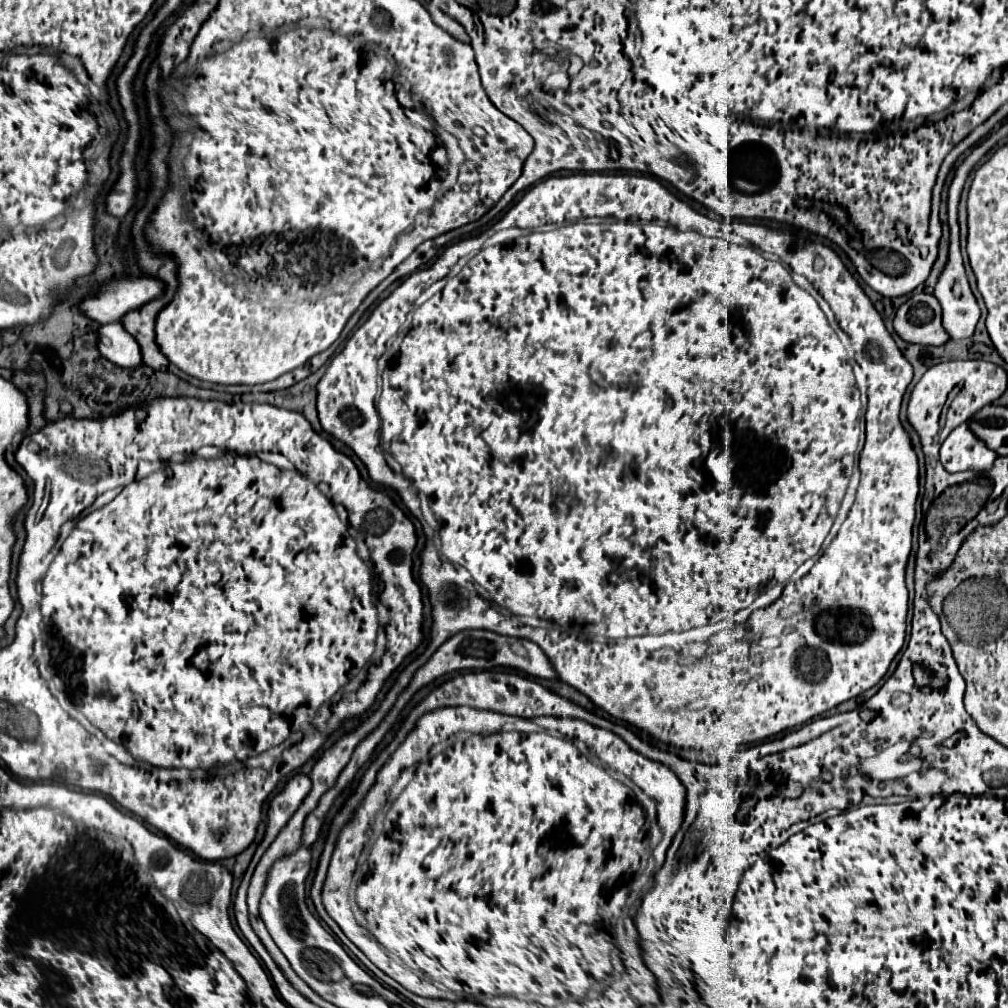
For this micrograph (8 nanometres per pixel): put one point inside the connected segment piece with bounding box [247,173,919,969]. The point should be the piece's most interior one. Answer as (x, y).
(647, 424)

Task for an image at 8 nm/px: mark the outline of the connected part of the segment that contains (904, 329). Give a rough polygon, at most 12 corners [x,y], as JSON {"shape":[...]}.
{"shape":[[911,295],[895,313],[901,339],[943,345],[943,309],[935,295]]}

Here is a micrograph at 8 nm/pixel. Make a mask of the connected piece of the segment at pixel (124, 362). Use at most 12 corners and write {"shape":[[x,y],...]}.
{"shape":[[121,323],[101,325],[101,355],[125,369],[143,365]]}

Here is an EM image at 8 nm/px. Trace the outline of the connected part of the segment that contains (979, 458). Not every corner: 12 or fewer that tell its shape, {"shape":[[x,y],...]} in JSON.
{"shape":[[969,421],[941,445],[947,471],[989,471],[999,455]]}

